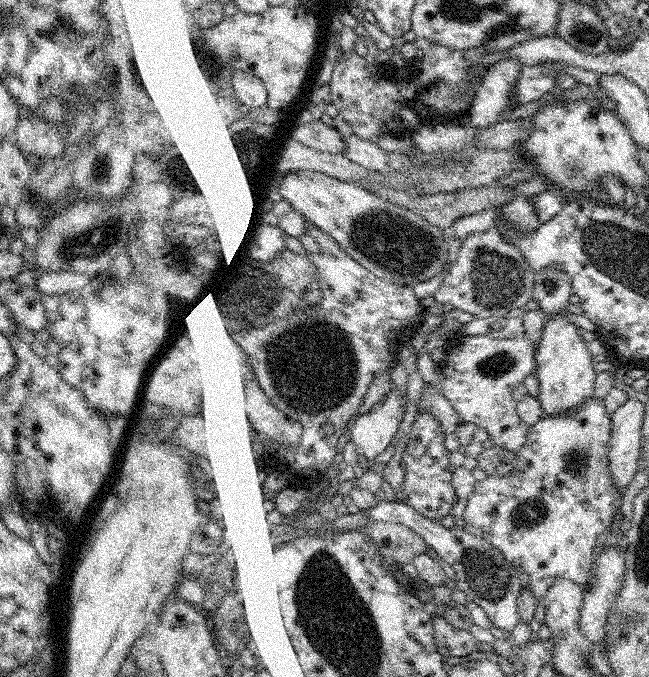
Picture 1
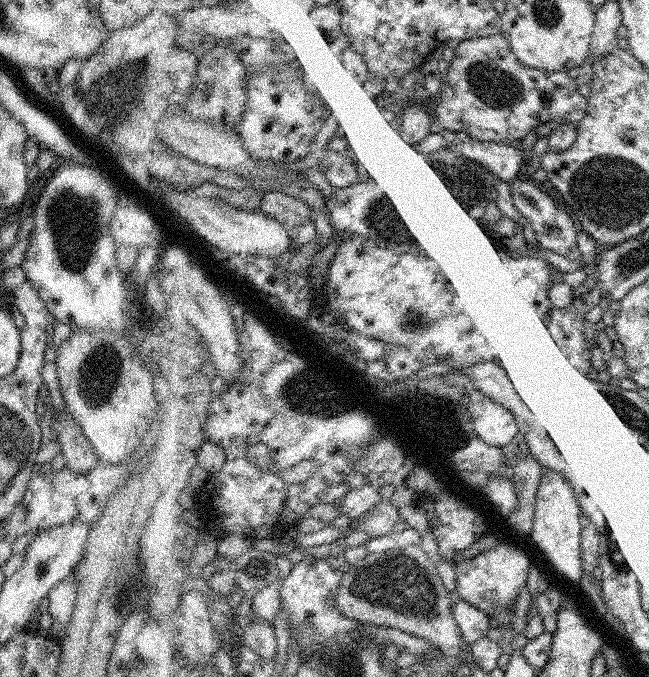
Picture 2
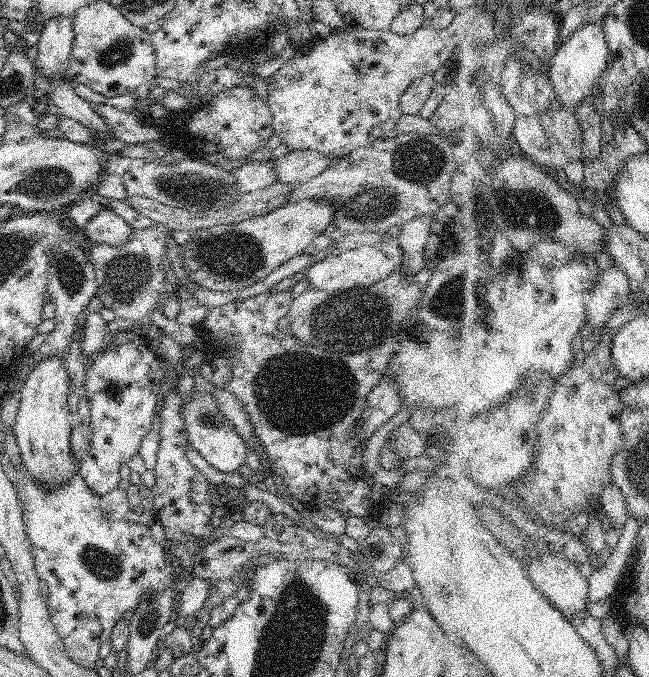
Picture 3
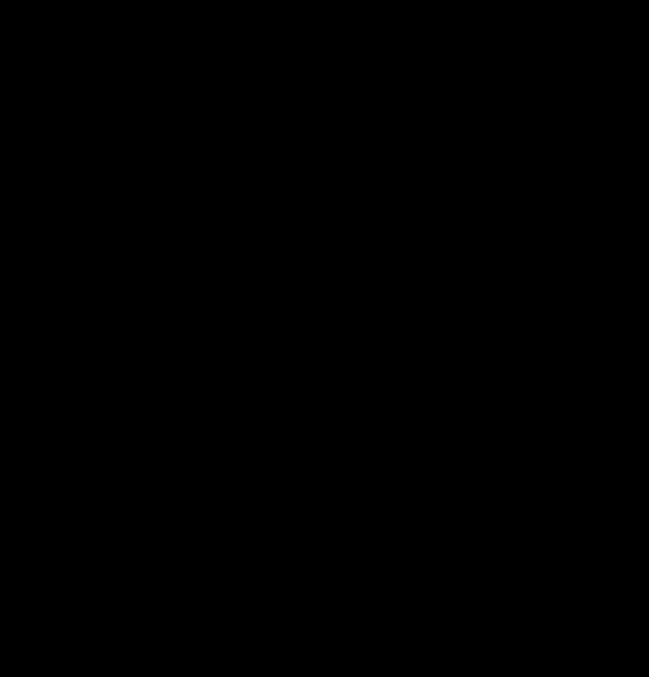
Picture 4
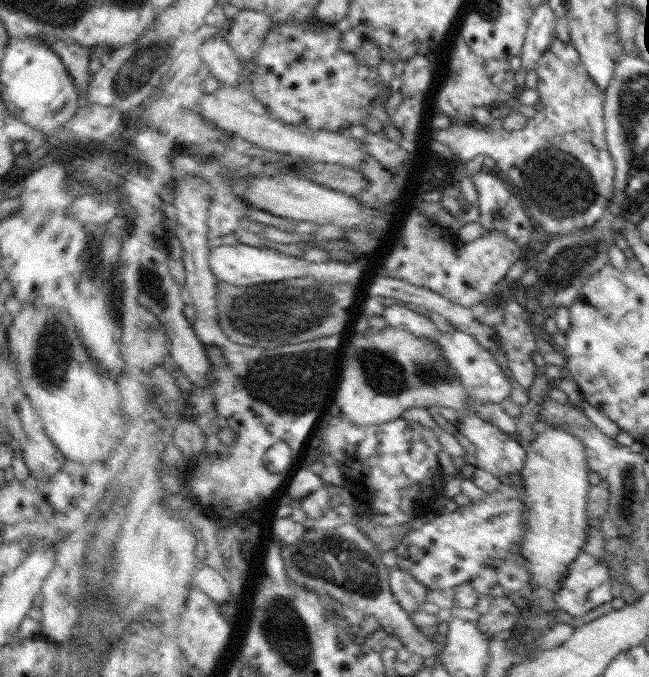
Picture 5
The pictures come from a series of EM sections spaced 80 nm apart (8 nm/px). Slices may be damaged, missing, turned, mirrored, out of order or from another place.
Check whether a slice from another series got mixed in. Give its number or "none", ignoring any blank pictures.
none

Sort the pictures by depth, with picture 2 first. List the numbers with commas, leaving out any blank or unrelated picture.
2, 5, 3, 1

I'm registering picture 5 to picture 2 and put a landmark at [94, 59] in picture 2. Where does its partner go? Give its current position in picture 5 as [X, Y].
[130, 39]

